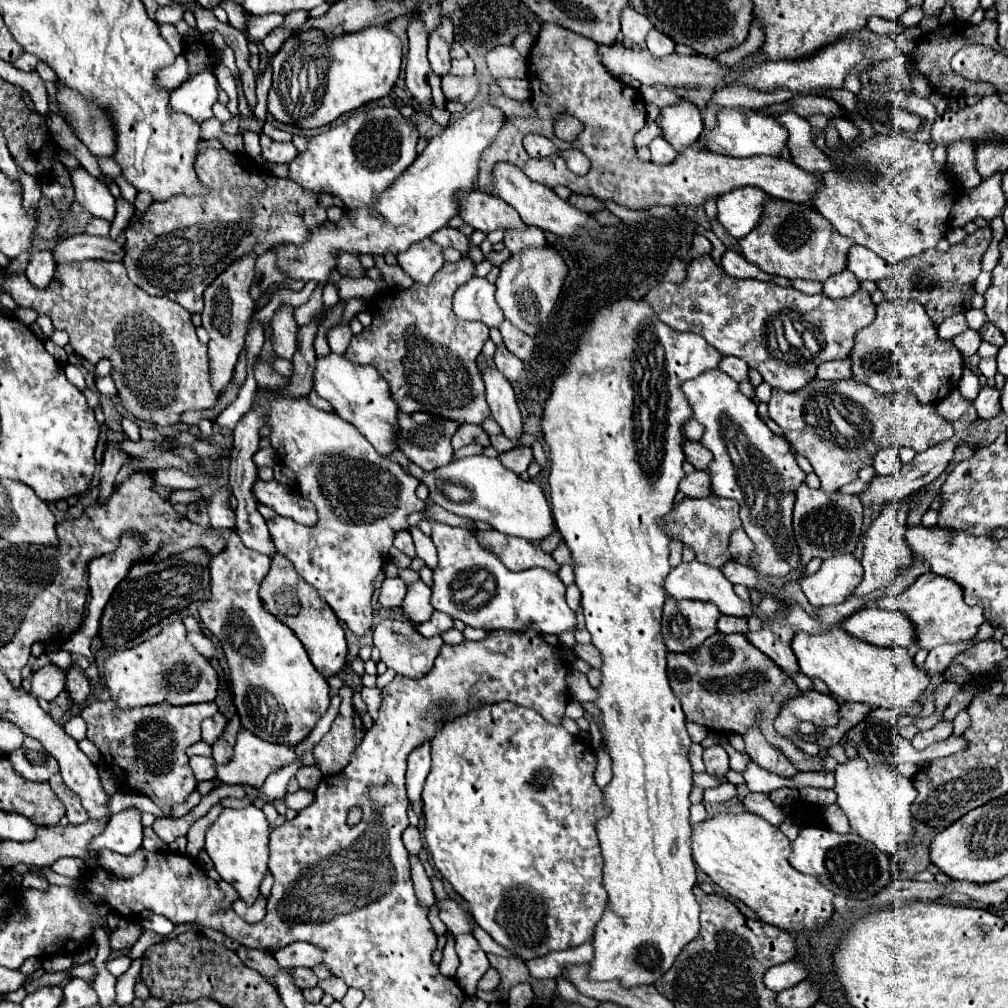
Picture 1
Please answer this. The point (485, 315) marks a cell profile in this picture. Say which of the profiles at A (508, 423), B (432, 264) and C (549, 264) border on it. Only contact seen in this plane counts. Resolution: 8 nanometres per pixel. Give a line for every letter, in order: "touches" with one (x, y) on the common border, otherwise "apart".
A: apart
B: apart
C: touches (497, 302)

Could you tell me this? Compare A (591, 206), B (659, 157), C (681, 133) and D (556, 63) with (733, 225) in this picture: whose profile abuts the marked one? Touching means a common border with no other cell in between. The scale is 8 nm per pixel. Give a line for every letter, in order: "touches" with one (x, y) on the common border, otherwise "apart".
A: apart
B: apart
C: apart
D: touches (746, 186)

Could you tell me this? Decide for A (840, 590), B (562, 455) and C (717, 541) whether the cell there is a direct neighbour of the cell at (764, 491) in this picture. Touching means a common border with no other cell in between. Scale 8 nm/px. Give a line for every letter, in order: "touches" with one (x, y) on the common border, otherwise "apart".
A: touches (805, 595)
B: touches (683, 391)
C: touches (736, 503)

